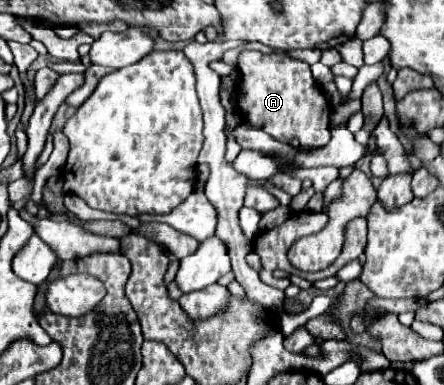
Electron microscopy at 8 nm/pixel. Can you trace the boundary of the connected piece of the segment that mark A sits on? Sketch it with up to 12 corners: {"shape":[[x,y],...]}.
{"shape":[[243,50],[237,104],[279,142],[329,142],[309,64]]}

